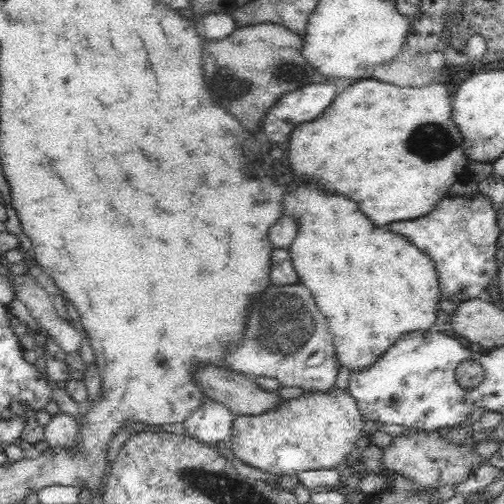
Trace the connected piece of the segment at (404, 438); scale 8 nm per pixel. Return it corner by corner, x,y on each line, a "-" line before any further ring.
411,429
410,436
401,433
383,448
382,467
398,471
414,485
442,489
445,486
464,482
476,468
484,463
484,460
476,453
474,446
476,443
472,435
464,442
452,443
442,437
440,429
437,431

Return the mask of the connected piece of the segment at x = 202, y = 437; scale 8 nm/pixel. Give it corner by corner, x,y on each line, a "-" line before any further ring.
206,397
204,404
183,420
183,427
203,445
215,447
228,440
234,419
235,416
224,404

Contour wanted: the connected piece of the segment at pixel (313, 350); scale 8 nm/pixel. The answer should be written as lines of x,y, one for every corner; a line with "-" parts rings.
302,284
270,286
266,292
262,292
254,304
250,306
248,326
244,340
238,348
226,354
226,368
236,373
248,376
268,376
280,381
280,386
295,386
305,392
328,392
336,386
338,368
341,366
337,360
333,338
328,329
328,321
317,308
312,294

